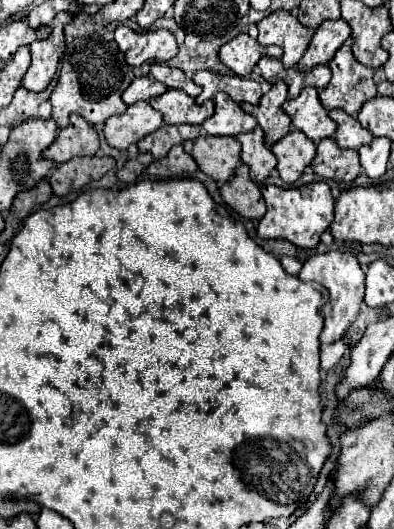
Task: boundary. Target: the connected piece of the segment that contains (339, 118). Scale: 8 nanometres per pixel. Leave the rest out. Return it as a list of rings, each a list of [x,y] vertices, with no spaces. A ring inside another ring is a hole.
[[[334,109],[328,113],[336,123],[336,135],[334,139],[344,147],[344,149],[358,149],[362,145],[368,145],[372,141],[372,133],[360,125],[358,119],[354,119],[352,115],[348,115],[342,109]]]

